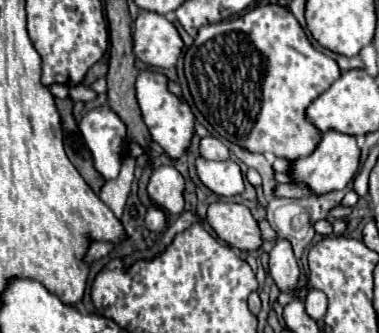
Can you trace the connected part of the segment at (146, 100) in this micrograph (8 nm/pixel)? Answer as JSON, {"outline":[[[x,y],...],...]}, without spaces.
{"outline":[[[142,71],[138,75],[136,81],[136,93],[138,93],[138,105],[142,109],[142,117],[144,123],[152,135],[152,139],[170,155],[170,157],[180,157],[184,155],[190,137],[192,137],[192,129],[194,129],[194,115],[190,111],[190,107],[180,101],[178,97],[174,97],[168,89],[166,89],[168,79],[162,73],[152,73],[152,71]]]}

